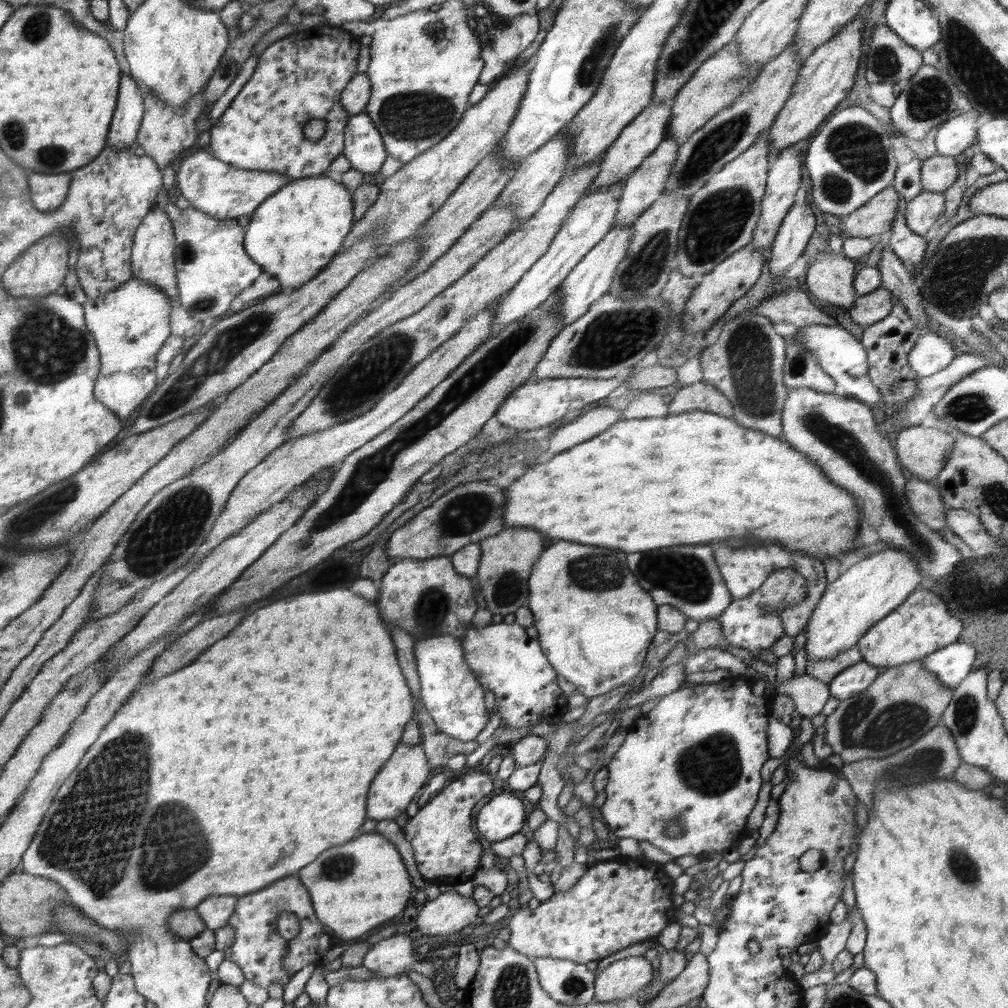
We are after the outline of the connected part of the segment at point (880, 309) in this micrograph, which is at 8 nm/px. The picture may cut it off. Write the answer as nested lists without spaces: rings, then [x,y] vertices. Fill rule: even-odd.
[[[882,287],[858,297],[849,314],[851,319],[861,326],[870,326],[890,314],[893,294]]]

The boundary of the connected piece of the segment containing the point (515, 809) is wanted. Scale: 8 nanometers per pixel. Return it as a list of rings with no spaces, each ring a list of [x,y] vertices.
[[[504,790],[491,798],[486,806],[481,806],[476,815],[476,826],[482,837],[492,842],[498,842],[512,837],[522,830],[526,820],[522,800],[514,796],[514,792]]]

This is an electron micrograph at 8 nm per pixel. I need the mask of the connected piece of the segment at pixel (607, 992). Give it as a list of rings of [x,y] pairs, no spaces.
[[[643,956],[616,960],[595,978],[594,1000],[612,1002],[635,996],[652,982],[652,974],[652,964]]]

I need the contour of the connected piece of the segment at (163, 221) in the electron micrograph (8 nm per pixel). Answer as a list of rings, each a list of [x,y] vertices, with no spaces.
[[[155,207],[145,218],[143,226],[136,235],[133,262],[135,265],[135,277],[143,278],[154,286],[159,286],[174,301],[174,305],[180,304],[179,268],[177,267],[179,242],[175,223],[168,212]]]

